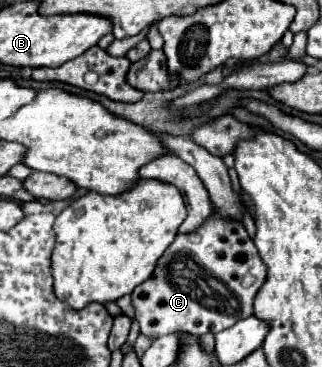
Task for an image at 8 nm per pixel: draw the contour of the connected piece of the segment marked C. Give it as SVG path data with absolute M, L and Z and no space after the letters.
M218 214L210 216L210 222L196 230L194 234L178 234L166 254L158 260L158 266L142 286L138 286L132 294L132 304L136 308L136 320L144 336L158 338L174 332L188 332L194 336L202 336L206 332L216 334L220 330L230 328L242 318L252 316L252 302L262 284L266 282L266 264L262 262L254 242L246 234L244 226L238 222L222 222Z

